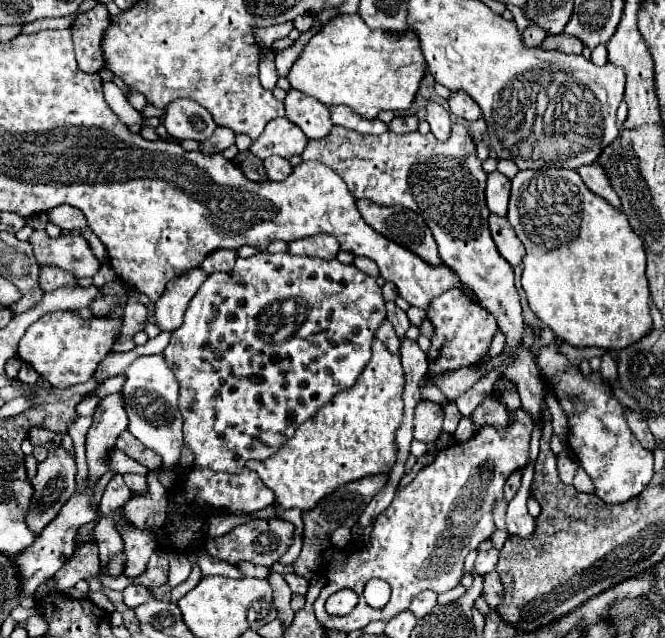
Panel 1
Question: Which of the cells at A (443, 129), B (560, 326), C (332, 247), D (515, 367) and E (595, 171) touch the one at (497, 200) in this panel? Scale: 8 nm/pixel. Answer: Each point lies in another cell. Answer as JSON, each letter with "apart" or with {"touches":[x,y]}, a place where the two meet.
{"A":"apart","B":{"touches":[508,198]},"C":"apart","D":{"touches":[485,195]},"E":"apart"}

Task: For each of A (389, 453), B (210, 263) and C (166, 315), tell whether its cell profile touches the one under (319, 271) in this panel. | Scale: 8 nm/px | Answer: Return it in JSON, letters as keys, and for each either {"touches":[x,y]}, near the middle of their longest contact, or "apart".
{"A":{"touches":[317,411]},"B":{"touches":[225,271]},"C":{"touches":[190,302]}}

